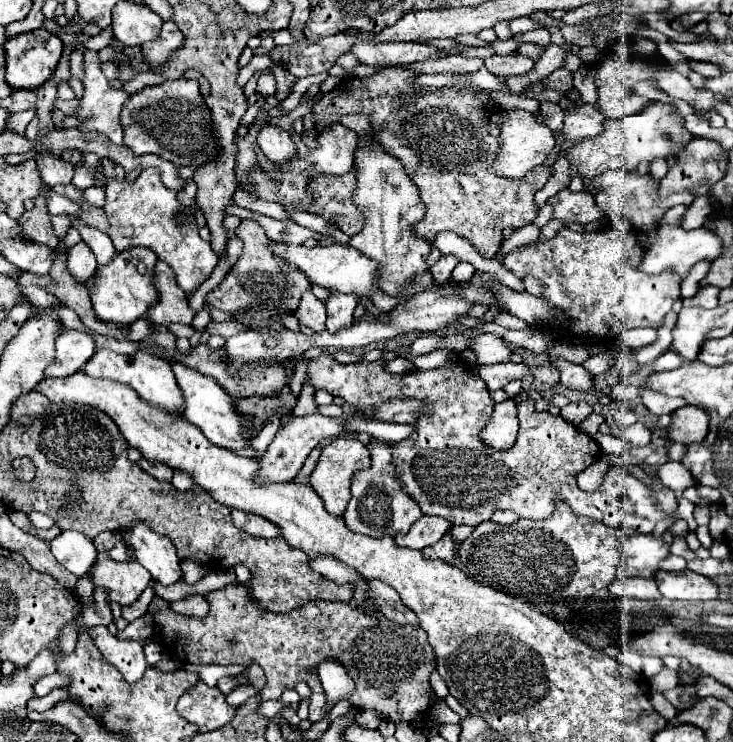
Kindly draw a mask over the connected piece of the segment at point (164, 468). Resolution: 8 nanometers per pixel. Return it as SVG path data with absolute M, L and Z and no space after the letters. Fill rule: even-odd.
M144 457L138 461L138 465L140 465L140 469L144 469L148 475L152 475L158 481L170 481L172 473L174 473L172 469L168 469L168 465L164 465L160 461L148 461Z

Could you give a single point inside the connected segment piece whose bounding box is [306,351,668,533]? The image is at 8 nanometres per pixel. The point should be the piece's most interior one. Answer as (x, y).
(443, 466)

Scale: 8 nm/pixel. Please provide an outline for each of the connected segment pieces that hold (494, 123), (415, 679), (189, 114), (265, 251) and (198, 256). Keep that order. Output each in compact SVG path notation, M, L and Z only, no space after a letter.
M386 67L366 79L346 79L344 85L338 85L334 91L326 93L324 99L314 107L316 129L322 131L324 127L338 123L340 117L348 113L368 113L372 117L374 141L380 143L386 153L392 153L394 157L402 159L406 173L420 189L420 199L426 205L426 215L420 223L414 225L414 231L428 243L432 243L440 231L452 231L460 237L466 237L484 257L494 257L500 247L500 241L504 239L504 227L518 229L536 219L538 207L534 205L534 195L546 185L552 171L550 167L540 165L520 179L496 177L496 173L492 173L492 157L496 157L496 149L500 147L500 121L504 119L506 111L490 97L470 91L470 83L460 83L456 85L458 89L452 91L414 95L412 85L416 75L420 73L410 69Z
M244 583L226 585L218 591L208 593L206 597L210 601L210 611L202 621L186 619L184 615L170 611L168 603L158 597L154 597L150 605L150 613L154 613L154 621L160 629L162 641L166 643L166 647L172 645L172 655L176 659L188 663L218 663L218 665L256 663L264 669L268 679L266 687L262 689L264 699L280 699L286 687L294 687L298 681L306 681L312 687L312 723L320 721L324 713L332 709L326 705L326 695L316 673L316 667L326 659L340 661L340 665L344 665L348 675L354 679L356 691L354 695L348 697L348 701L354 703L358 709L362 711L374 709L392 723L400 723L400 721L412 723L418 715L428 713L432 705L428 679L436 669L436 655L426 639L424 629L416 625L398 625L386 617L376 619L374 615L368 615L352 607L350 603L332 603L332 601L308 601L306 605L296 607L290 613L272 613L256 605L256 601L250 595L250 587Z
M176 79L176 81L164 81L160 85L144 87L138 93L132 93L122 109L120 125L124 129L124 145L134 151L134 155L158 155L174 165L188 165L198 167L206 161L212 161L216 157L216 141L212 133L212 121L210 121L210 109L204 103L204 97L198 91L196 79Z
M244 219L236 227L236 237L242 239L242 255L238 257L236 265L230 269L230 273L224 277L224 281L212 289L204 303L208 307L230 311L230 313L246 313L256 311L262 305L266 309L282 309L282 311L296 311L300 305L300 297L312 289L310 279L296 269L296 265L290 265L288 261L276 257L270 249L274 243L262 229L262 225L254 219Z
M106 157L102 159L102 169L106 175L104 213L110 223L108 235L116 251L130 247L152 249L158 259L170 265L170 269L176 273L178 287L186 293L186 297L190 297L210 277L218 263L218 255L212 251L210 243L202 241L198 235L194 213L178 201L176 191L170 191L162 185L156 169L144 169L134 183L118 183L114 177L114 163Z

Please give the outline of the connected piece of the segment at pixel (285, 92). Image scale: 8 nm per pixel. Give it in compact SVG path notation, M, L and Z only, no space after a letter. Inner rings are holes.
M278 65L272 69L272 73L274 73L274 77L276 77L276 99L278 101L284 101L290 93L292 93L292 87L294 87L294 83L298 81L288 69L280 69Z

